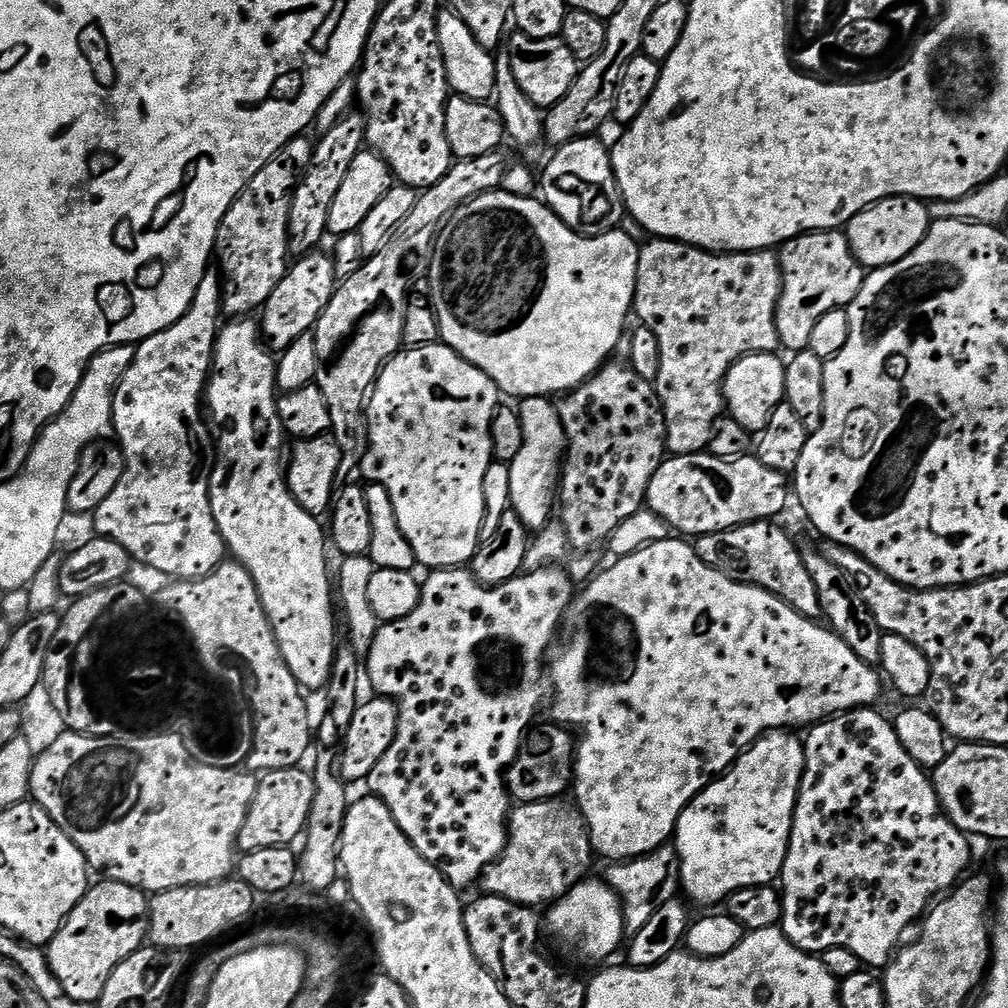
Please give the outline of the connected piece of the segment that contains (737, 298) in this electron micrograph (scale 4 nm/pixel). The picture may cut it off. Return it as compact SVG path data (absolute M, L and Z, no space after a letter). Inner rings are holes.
M659 238L640 244L634 316L658 338L662 350L662 366L654 383L664 406L666 442L671 455L685 456L707 449L714 422L726 412L724 379L734 362L756 352L775 353L780 348L776 311L781 294L782 270L775 251L708 252L705 248Z

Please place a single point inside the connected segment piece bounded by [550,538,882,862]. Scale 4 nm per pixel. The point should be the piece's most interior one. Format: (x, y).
(670, 671)

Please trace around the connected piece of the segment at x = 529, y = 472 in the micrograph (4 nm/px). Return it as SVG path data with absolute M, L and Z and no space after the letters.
M546 396L523 397L519 401L518 411L522 422L522 450L518 450L518 458L508 464L511 511L522 518L529 530L539 530L553 519L554 505L562 483L562 465L566 455L562 418L556 404Z

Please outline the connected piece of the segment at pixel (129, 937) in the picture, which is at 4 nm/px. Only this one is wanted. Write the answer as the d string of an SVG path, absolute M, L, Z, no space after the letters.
M101 879L74 906L66 922L46 945L48 968L56 975L62 990L74 1002L92 1006L99 1001L110 974L130 954L145 947L148 934L149 897L134 886Z

